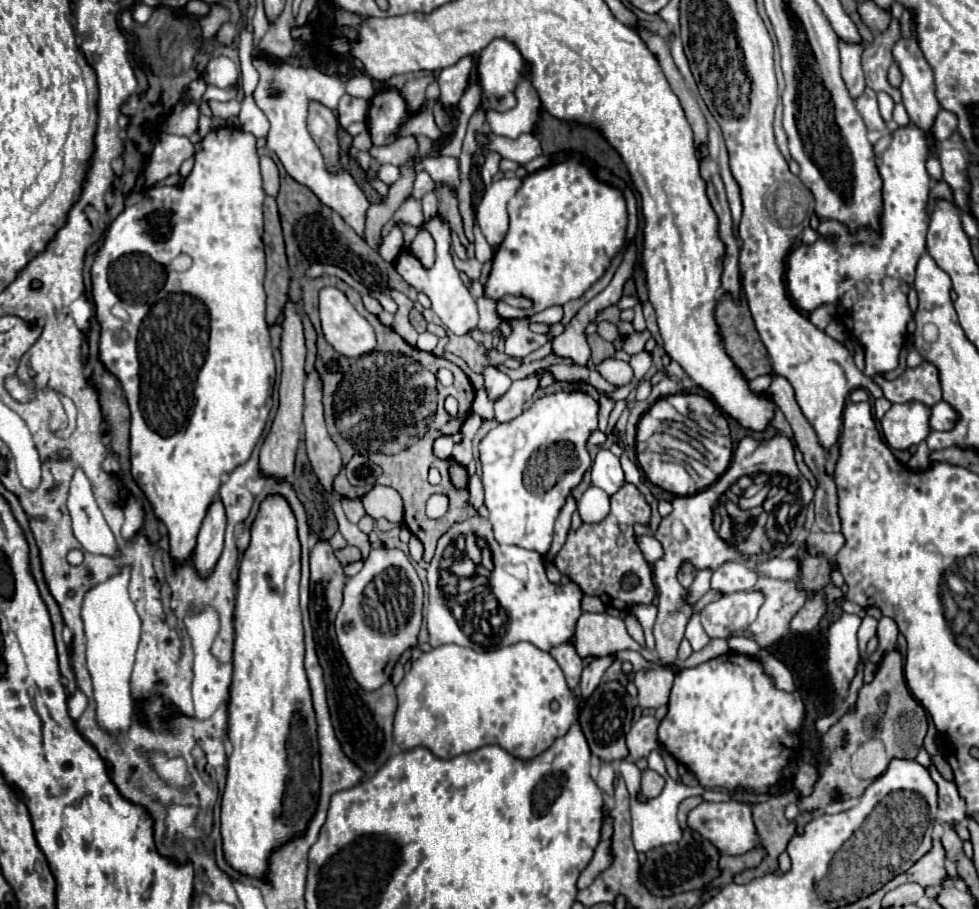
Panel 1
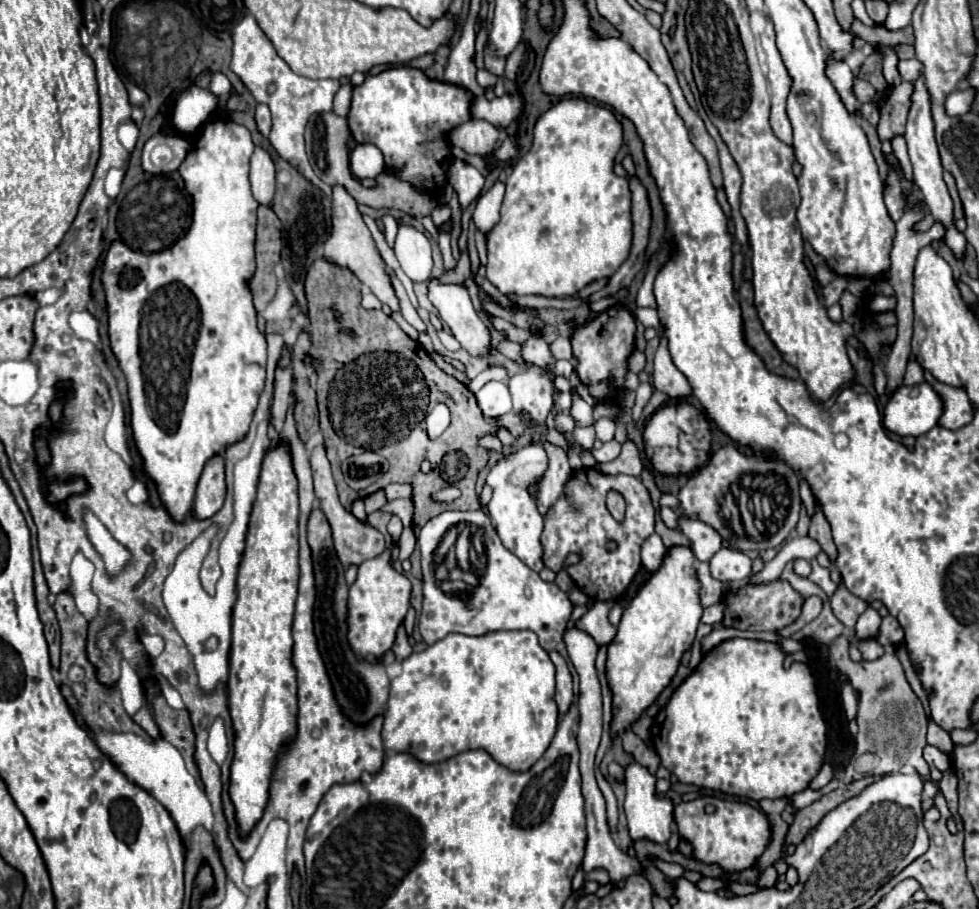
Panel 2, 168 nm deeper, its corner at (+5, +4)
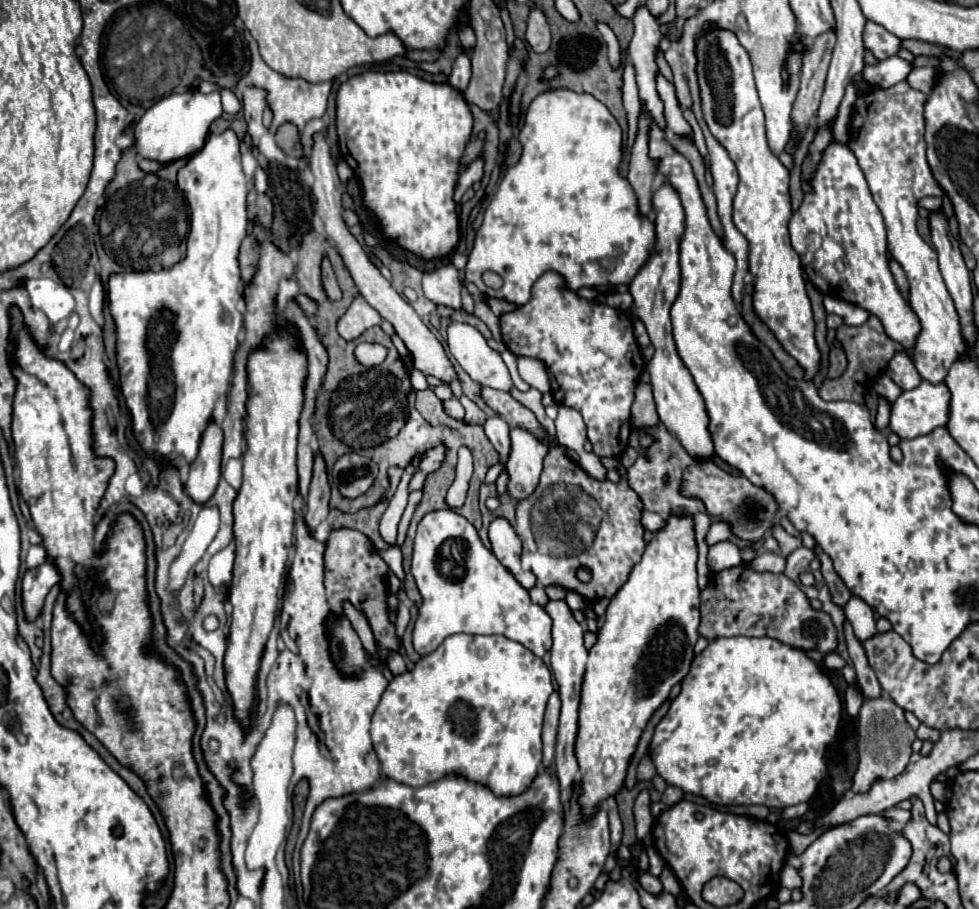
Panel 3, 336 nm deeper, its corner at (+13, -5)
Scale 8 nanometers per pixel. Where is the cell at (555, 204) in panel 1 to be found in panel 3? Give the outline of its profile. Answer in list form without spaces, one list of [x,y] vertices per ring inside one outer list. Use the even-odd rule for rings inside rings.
[[[551,90],[531,102],[519,140],[523,154],[519,162],[505,172],[485,210],[483,224],[465,266],[465,280],[471,280],[485,296],[503,298],[513,304],[527,304],[533,284],[549,270],[557,272],[571,292],[601,284],[629,284],[653,250],[655,226],[639,214],[631,184],[617,172],[621,162],[621,128],[611,112],[591,94]],[[485,270],[493,270],[503,278],[499,290],[483,284],[481,274]]]

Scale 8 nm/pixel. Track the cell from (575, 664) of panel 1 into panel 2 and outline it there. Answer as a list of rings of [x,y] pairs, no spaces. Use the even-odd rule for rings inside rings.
[[[551,651],[551,661],[555,663],[557,667],[557,693],[555,693],[555,703],[559,707],[559,719],[563,719],[563,715],[567,713],[567,709],[571,707],[571,703],[575,701],[575,693],[573,693],[573,679],[571,679],[571,673],[567,669],[567,663],[565,659],[557,653],[557,651]]]

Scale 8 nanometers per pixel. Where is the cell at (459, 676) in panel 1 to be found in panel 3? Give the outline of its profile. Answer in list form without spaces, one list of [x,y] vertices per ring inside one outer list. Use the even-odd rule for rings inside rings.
[[[453,634],[441,642],[441,646],[431,652],[429,656],[423,656],[413,670],[403,672],[395,676],[387,690],[381,696],[381,702],[373,714],[373,724],[371,724],[371,740],[373,748],[377,752],[377,758],[381,762],[381,770],[385,776],[409,784],[409,786],[425,786],[429,782],[435,782],[443,778],[445,774],[463,774],[469,780],[475,780],[487,788],[491,788],[497,796],[507,796],[507,794],[521,794],[533,780],[533,776],[539,772],[541,766],[541,728],[543,728],[543,714],[545,714],[545,704],[547,698],[553,692],[553,680],[549,668],[543,664],[539,656],[529,652],[523,644],[513,642],[505,636],[471,636],[471,634]],[[459,728],[475,728],[471,736],[459,734]]]

